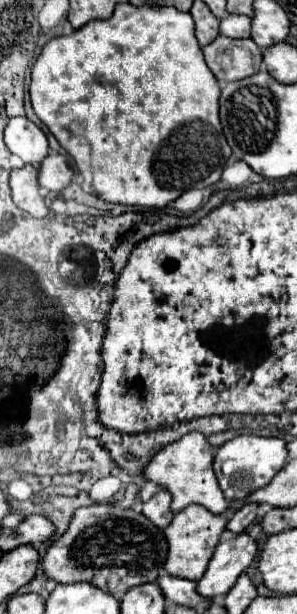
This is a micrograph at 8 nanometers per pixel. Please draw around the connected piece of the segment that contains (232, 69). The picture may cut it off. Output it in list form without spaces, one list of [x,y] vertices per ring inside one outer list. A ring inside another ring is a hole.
[[[218,35],[202,51],[206,65],[220,83],[250,77],[262,63],[262,51],[252,39],[230,39]]]

